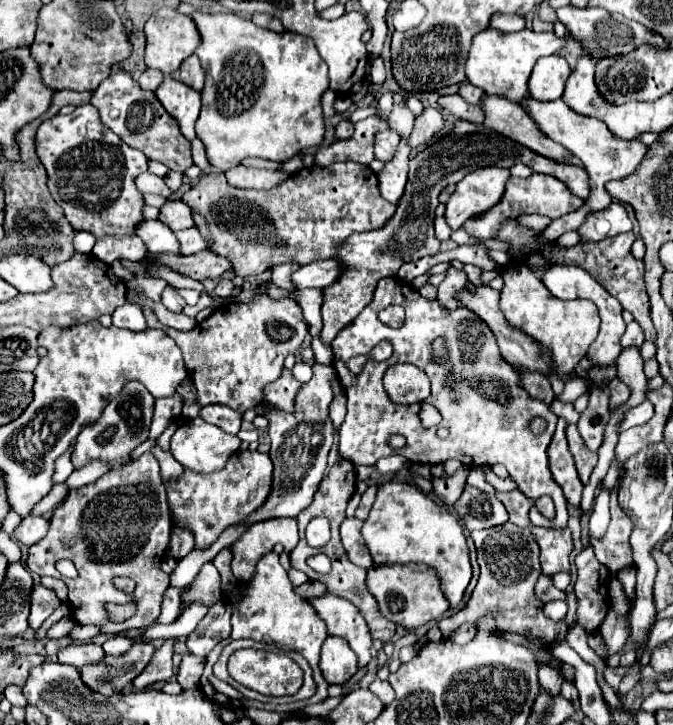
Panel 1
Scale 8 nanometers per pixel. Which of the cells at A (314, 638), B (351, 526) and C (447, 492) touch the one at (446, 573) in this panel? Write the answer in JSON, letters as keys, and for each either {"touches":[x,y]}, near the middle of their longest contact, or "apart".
{"A":"apart","B":{"touches":[366,544]},"C":{"touches":[440,502]}}

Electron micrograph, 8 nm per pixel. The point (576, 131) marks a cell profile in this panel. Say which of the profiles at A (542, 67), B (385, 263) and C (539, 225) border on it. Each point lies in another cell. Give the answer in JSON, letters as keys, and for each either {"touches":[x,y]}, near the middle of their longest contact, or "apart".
{"A":{"touches":[543,101]},"B":{"touches":[589,183]},"C":{"touches":[546,226]}}

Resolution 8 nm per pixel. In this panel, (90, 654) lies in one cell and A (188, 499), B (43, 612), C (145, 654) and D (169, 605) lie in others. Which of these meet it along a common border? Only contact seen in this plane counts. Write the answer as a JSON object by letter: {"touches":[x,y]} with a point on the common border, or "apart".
{"A":"apart","B":"apart","C":{"touches":[97,661]},"D":"apart"}

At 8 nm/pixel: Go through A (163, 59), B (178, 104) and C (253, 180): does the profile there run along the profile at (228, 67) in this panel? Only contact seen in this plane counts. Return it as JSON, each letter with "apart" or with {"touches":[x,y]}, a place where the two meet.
{"A":{"touches":[198,31]},"B":{"touches":[199,113]},"C":{"touches":[232,167]}}

